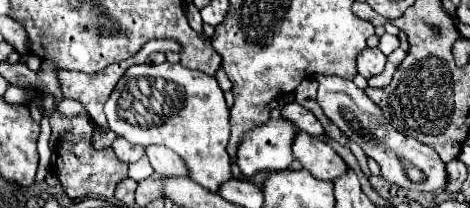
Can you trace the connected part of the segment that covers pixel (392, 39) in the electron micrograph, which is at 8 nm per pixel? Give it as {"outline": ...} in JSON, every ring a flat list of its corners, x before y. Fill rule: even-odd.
{"outline":[[384,33,382,35,382,39,380,39,380,45,378,45,378,49,384,53,384,55,390,55,394,49,398,49,400,47,400,39,396,37,396,35,388,35,388,33]]}

